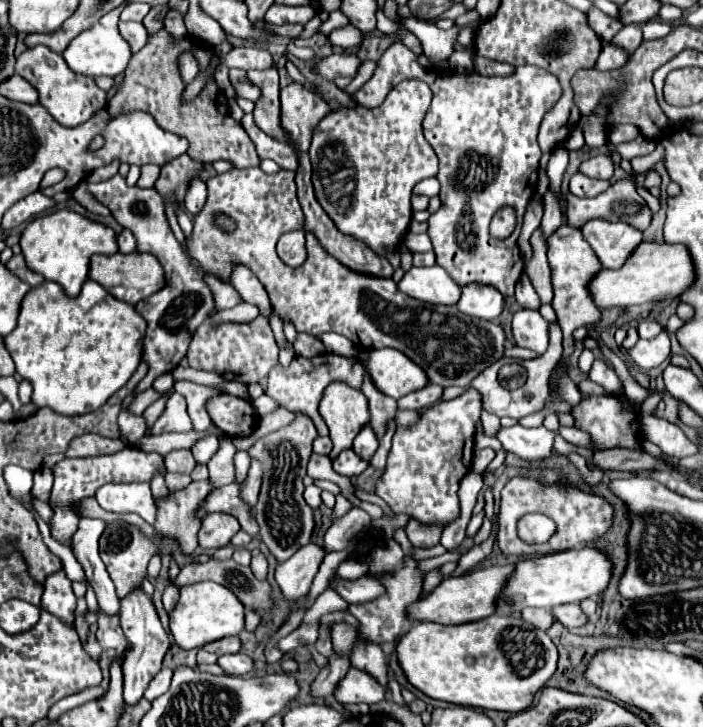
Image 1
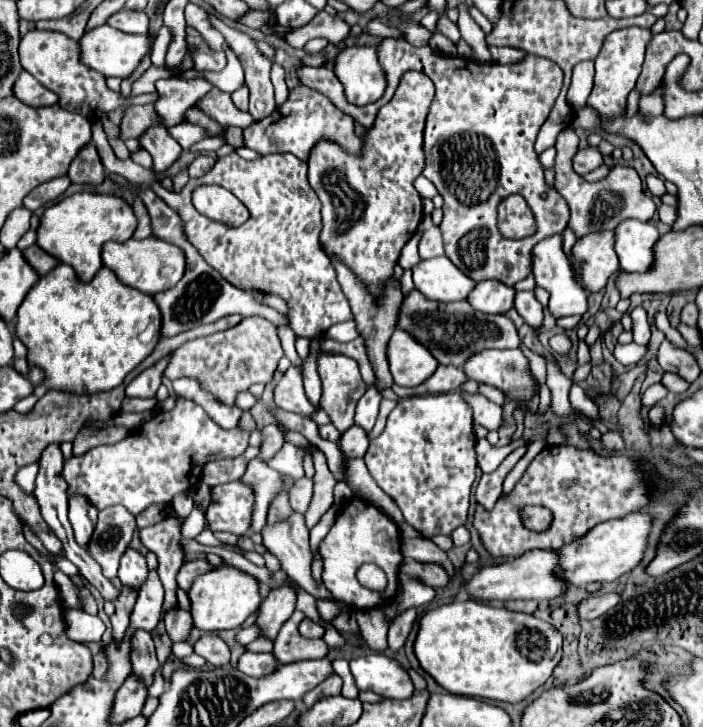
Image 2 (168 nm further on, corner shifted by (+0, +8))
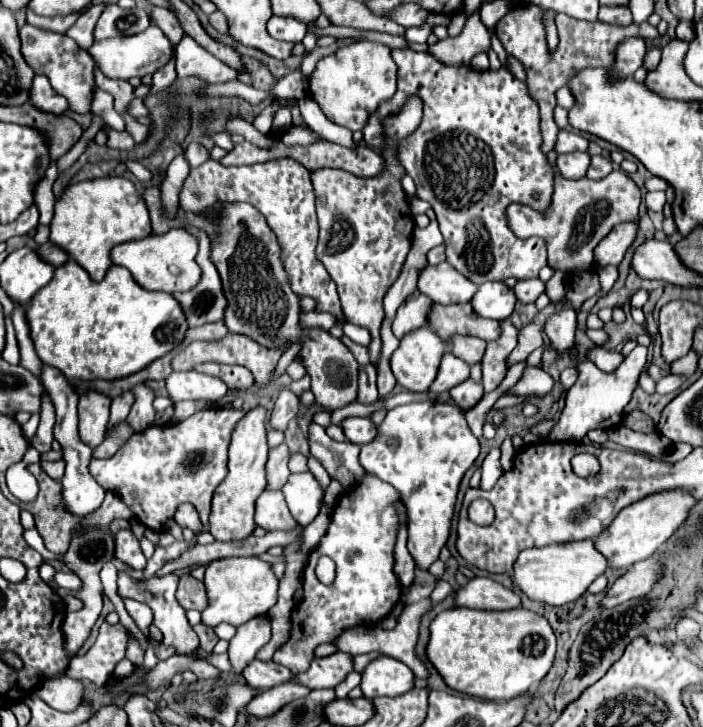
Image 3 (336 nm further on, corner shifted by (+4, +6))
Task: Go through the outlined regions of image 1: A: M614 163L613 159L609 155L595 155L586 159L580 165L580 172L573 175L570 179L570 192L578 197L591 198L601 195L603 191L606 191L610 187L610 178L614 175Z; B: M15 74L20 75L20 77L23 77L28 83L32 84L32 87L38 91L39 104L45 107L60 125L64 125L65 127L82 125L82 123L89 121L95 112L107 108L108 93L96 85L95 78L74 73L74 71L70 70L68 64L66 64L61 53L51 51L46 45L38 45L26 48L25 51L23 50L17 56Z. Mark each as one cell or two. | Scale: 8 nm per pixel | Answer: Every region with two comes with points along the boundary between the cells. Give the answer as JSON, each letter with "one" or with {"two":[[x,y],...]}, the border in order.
{"A":{"two":[[579,173],[594,177],[608,180]]},"B":"one"}

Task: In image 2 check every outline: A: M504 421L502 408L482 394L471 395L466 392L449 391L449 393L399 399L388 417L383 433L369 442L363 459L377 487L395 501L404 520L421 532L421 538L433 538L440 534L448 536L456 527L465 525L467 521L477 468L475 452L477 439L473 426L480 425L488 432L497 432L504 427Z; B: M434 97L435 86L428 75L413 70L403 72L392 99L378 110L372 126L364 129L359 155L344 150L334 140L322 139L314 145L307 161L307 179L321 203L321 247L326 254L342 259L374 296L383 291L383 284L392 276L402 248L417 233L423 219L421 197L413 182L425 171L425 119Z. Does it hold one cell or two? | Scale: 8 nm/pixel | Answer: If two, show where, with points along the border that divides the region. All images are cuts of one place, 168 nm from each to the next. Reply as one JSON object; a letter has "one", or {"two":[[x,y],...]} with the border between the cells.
{"A":{"two":[[461,392],[461,396],[471,407],[473,425]]},"B":"one"}

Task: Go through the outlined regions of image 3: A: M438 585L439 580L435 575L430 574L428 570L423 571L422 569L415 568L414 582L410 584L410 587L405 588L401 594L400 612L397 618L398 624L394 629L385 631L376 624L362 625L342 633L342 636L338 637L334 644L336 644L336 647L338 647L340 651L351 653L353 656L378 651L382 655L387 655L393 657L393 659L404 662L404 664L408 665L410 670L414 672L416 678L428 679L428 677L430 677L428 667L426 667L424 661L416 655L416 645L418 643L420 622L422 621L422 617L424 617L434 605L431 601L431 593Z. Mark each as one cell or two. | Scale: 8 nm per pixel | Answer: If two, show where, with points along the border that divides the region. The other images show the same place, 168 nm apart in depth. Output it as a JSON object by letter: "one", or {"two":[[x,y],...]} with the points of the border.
{"A":"one"}

